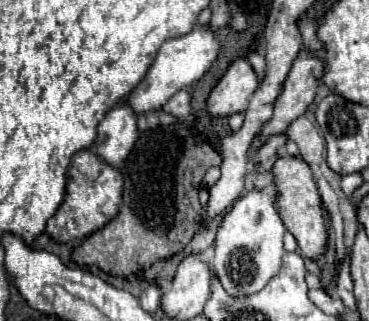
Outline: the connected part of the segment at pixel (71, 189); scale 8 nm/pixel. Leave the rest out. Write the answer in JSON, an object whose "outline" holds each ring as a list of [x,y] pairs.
{"outline":[[[70,164],[66,180],[66,196],[56,214],[46,222],[46,234],[56,242],[82,240],[102,228],[118,214],[122,200],[122,176],[118,170],[102,170],[94,167],[82,168]]]}

